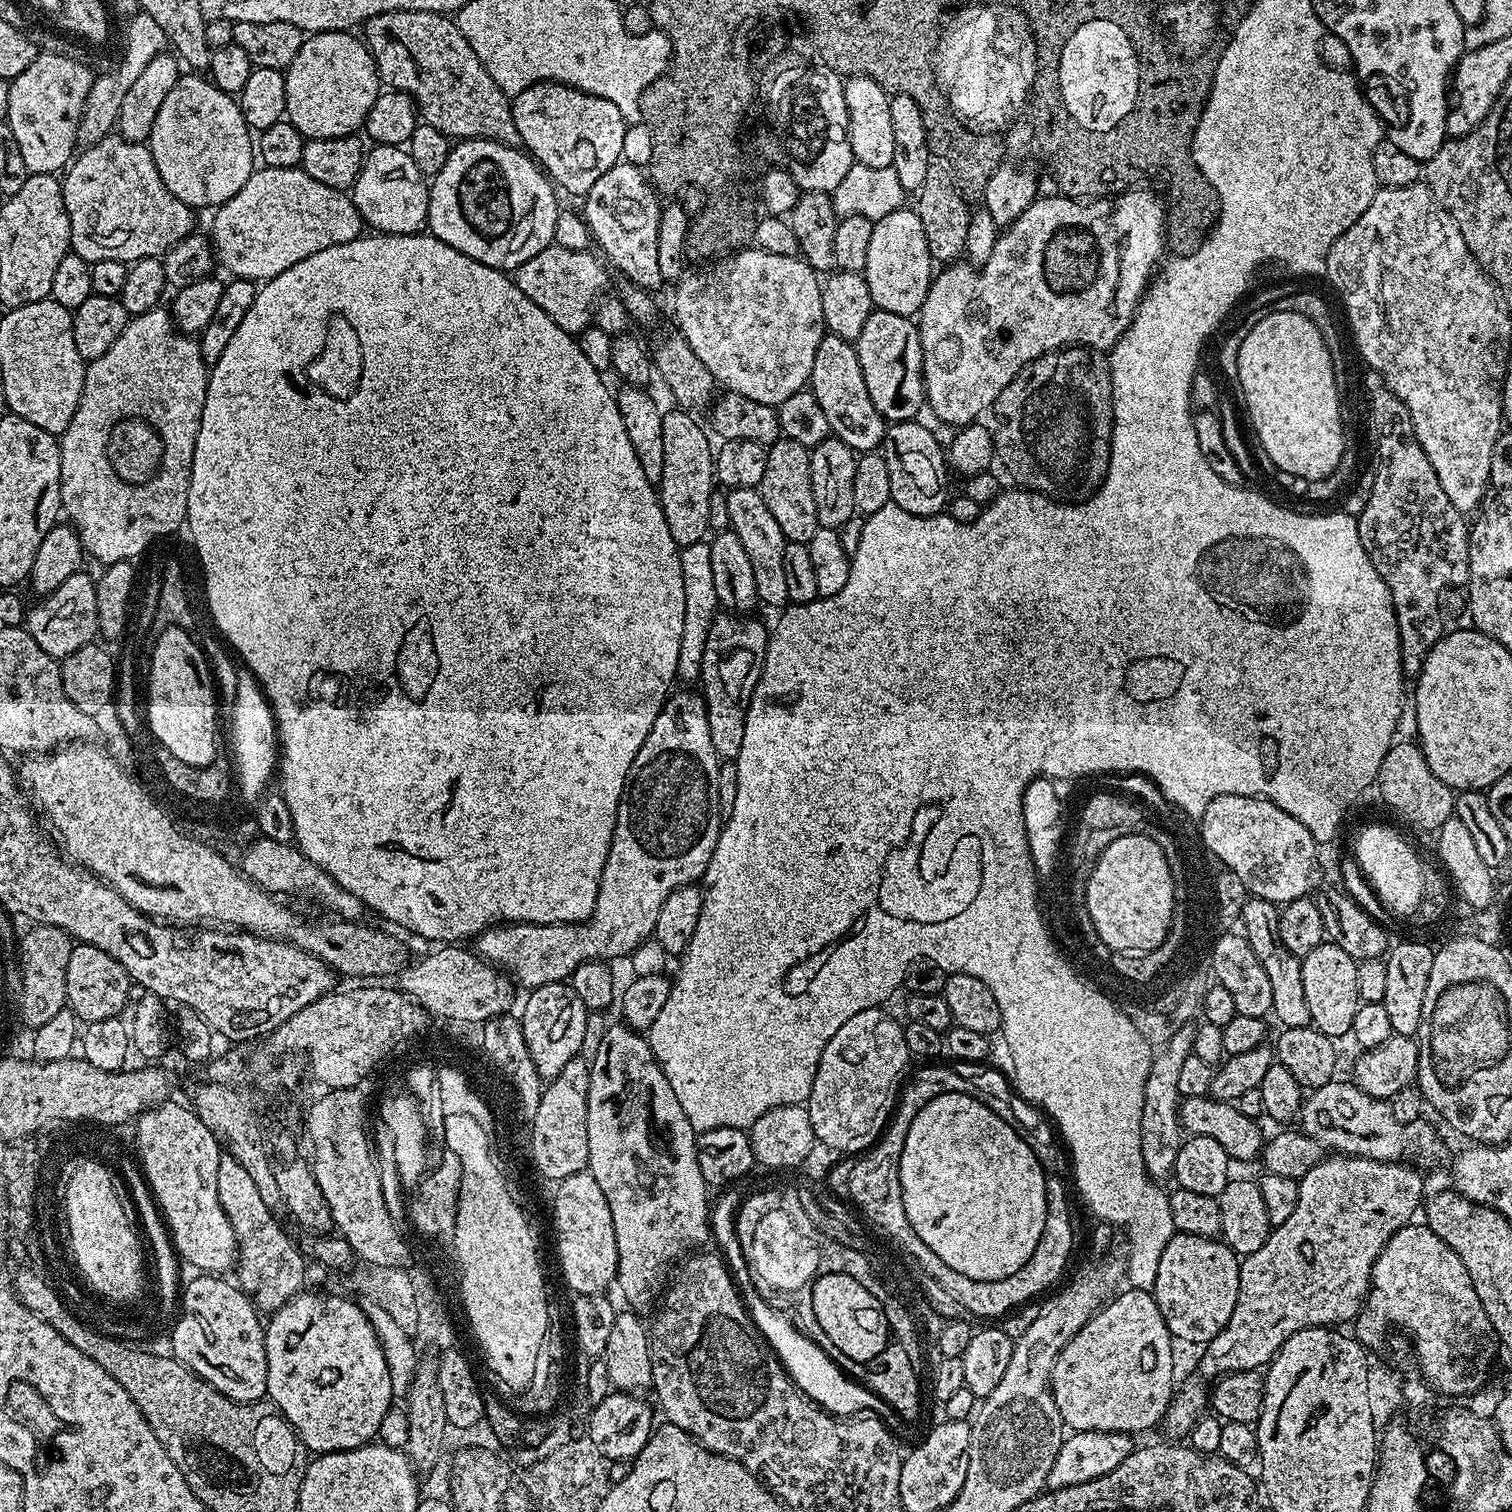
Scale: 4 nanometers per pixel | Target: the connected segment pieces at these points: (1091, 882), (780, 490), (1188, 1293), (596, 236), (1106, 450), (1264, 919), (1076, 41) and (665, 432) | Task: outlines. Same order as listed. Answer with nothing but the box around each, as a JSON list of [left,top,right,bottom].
[[1085,835,1175,954],[758,438,820,545],[1150,1232,1241,1346],[582,163,662,290],[990,346,1114,502],[1239,898,1312,1028],[1059,23,1136,130],[658,411,714,549]]

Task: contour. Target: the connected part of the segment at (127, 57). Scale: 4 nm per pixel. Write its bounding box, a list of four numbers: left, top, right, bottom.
[76,10,169,145]

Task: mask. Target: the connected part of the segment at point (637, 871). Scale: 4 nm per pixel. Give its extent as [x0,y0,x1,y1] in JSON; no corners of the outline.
[475,691,722,990]

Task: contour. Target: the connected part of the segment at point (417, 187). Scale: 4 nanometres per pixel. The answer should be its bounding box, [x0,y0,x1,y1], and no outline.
[350,143,429,236]

